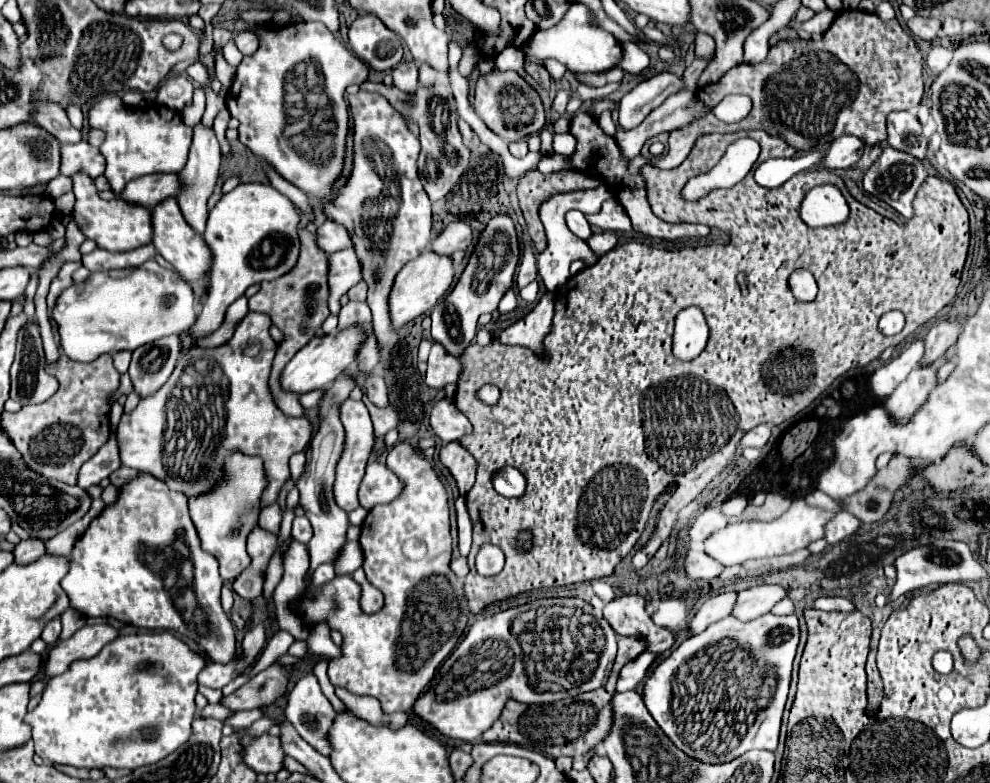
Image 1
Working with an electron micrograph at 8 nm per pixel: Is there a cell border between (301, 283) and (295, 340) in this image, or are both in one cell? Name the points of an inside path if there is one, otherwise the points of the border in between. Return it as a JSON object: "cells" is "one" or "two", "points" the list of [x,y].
{"cells":"one","points":[[302,312]]}

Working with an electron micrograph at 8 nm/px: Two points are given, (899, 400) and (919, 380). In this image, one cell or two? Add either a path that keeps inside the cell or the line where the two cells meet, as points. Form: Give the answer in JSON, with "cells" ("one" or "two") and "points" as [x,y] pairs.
{"cells":"one","points":[[910,389]]}

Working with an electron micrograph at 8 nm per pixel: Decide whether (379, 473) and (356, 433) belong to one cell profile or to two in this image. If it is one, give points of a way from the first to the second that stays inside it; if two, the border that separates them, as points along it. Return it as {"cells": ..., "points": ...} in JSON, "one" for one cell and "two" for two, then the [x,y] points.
{"cells":"two","points":[[360,505],[358,499],[358,489],[361,480],[365,475],[366,465],[368,464],[368,461],[371,459]]}

